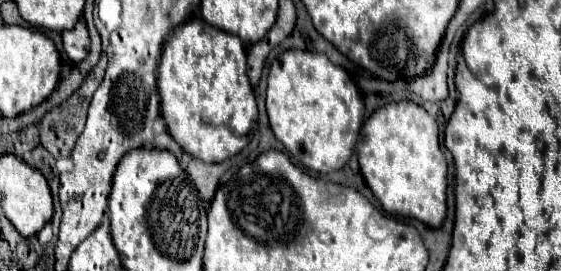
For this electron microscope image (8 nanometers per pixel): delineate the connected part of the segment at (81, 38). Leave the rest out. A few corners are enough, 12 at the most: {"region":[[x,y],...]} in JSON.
{"region":[[79,19],[63,31],[63,49],[71,61],[87,57],[87,25]]}

